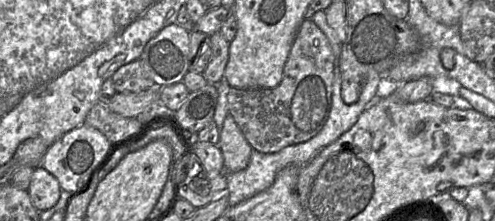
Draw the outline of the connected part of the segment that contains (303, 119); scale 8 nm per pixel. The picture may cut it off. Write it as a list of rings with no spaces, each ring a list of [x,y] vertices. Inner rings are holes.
[[[304,19],[292,44],[279,85],[263,89],[231,87],[227,94],[229,114],[254,150],[261,153],[278,152],[286,146],[311,139],[323,128],[331,109],[333,79],[334,54],[330,42],[311,19]]]

